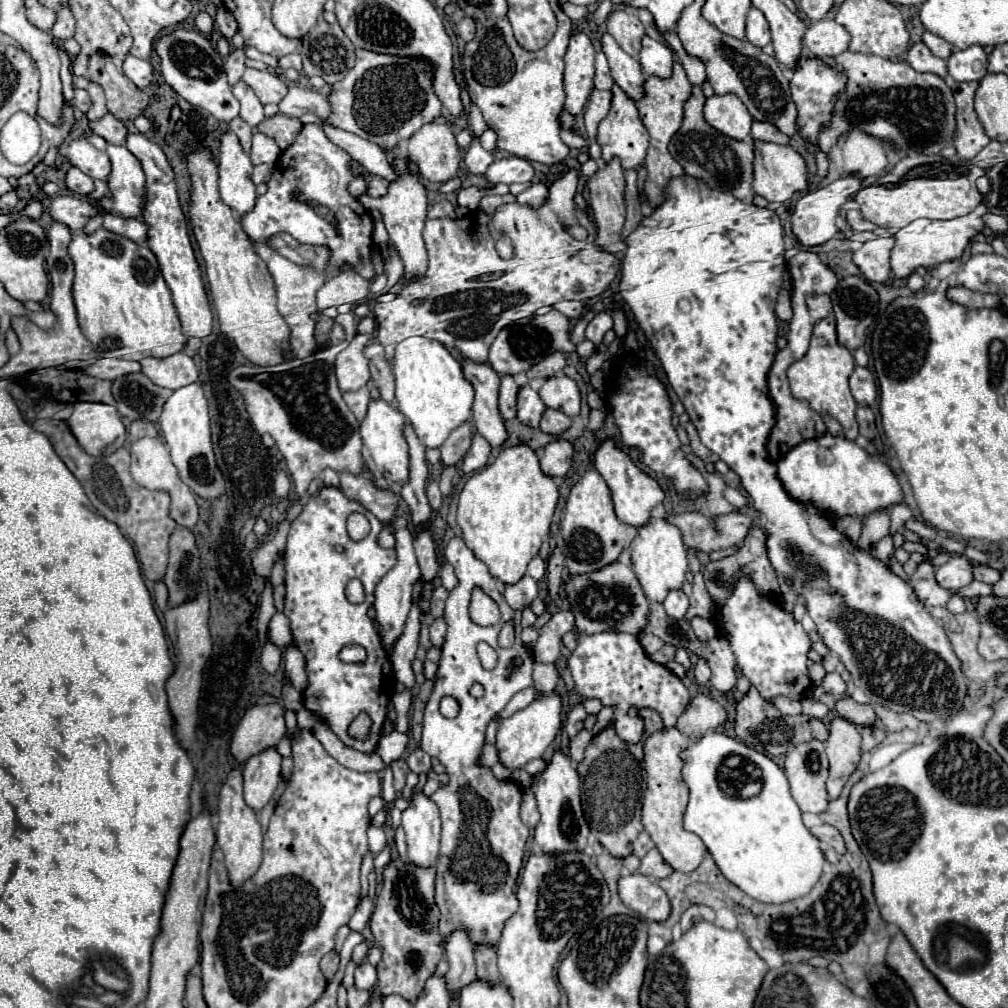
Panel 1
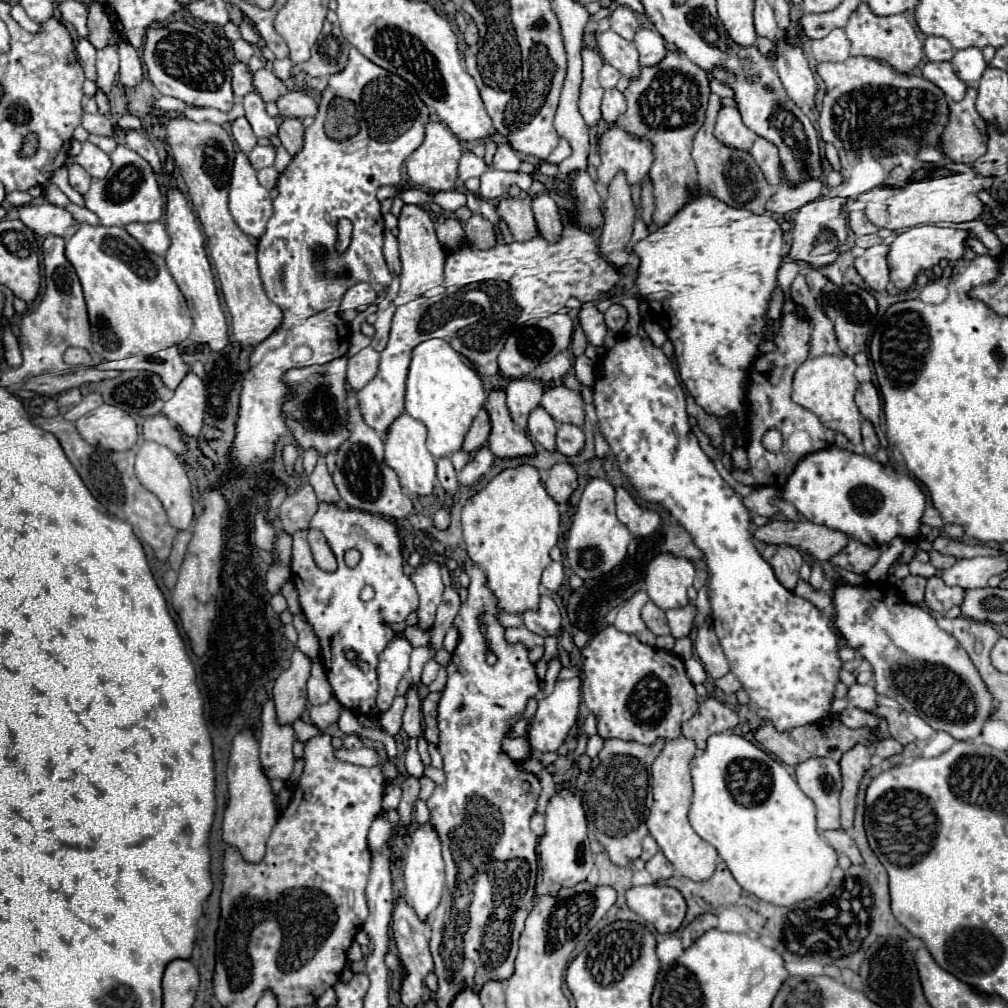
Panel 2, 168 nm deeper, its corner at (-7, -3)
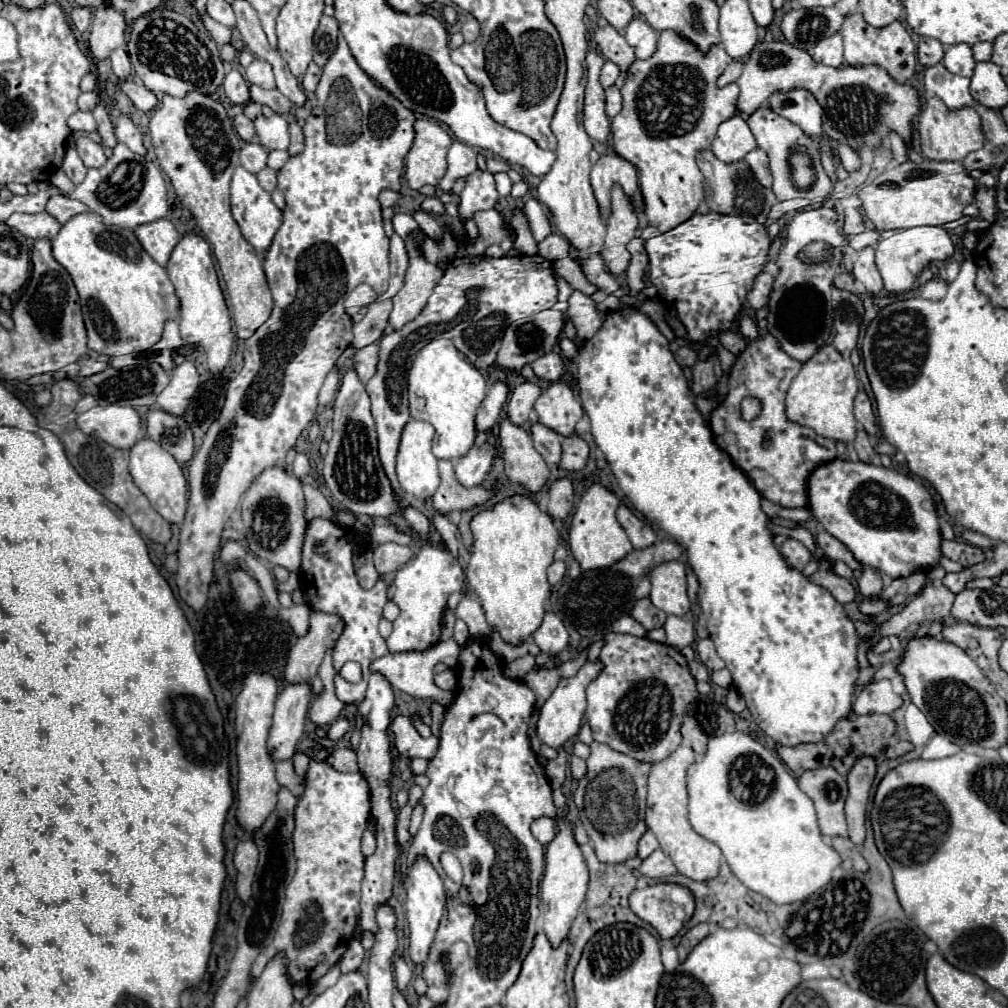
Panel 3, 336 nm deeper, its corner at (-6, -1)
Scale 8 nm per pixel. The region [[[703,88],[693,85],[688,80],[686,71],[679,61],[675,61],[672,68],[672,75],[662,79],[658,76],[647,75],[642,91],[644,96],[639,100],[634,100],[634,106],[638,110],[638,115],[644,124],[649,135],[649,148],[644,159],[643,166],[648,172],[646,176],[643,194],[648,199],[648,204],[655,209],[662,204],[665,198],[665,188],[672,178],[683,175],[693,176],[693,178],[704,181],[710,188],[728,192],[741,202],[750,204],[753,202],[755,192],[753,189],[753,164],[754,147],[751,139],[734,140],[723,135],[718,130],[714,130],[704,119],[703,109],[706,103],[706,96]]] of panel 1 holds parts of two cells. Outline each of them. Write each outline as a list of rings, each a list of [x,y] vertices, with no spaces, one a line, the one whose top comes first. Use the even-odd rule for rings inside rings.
[[[675,61],[672,68],[672,75],[662,79],[658,76],[647,75],[642,91],[644,96],[639,100],[634,100],[634,106],[638,110],[638,115],[644,124],[649,135],[649,148],[644,159],[643,166],[648,172],[646,176],[643,194],[648,199],[648,204],[655,209],[662,204],[665,198],[665,188],[672,178],[685,175],[682,165],[678,163],[668,149],[678,129],[682,127],[684,117],[684,106],[690,99],[693,84],[688,80],[686,71],[679,61]]]
[[[693,85],[690,99],[684,106],[682,127],[672,138],[668,149],[672,157],[682,165],[685,175],[704,181],[710,188],[728,192],[741,202],[753,202],[755,192],[753,189],[754,147],[751,139],[734,140],[714,130],[704,119],[703,109],[706,96],[703,88]]]

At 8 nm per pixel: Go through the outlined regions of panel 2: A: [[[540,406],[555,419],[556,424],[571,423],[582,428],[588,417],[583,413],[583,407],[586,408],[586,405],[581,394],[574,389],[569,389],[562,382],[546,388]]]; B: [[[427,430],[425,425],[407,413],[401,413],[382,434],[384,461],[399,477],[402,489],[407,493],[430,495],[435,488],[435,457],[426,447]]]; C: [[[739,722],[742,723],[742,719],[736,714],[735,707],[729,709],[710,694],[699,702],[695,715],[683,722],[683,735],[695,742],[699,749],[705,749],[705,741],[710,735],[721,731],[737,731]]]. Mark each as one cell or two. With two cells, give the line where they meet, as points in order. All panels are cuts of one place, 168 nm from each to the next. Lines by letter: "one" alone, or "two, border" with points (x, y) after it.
A: one
B: one
C: one

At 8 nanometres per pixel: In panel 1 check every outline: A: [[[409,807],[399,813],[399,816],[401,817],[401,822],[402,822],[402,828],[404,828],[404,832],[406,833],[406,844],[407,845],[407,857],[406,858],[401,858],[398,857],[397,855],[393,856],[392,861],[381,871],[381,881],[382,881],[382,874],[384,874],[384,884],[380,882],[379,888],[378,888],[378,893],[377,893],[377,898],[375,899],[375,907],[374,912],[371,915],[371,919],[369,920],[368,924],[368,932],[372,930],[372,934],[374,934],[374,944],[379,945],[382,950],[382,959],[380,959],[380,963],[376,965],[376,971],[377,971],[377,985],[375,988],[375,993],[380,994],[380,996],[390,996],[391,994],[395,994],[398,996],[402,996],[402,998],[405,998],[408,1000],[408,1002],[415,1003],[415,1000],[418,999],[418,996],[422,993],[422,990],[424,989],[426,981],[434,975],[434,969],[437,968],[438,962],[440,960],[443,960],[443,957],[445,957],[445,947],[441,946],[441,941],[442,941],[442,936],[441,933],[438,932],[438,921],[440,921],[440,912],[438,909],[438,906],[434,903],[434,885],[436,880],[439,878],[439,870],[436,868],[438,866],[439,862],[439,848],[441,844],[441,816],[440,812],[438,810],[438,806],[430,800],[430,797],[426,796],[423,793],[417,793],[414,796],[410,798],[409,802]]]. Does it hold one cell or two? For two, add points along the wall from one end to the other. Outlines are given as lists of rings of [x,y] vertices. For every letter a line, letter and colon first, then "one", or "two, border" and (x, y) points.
A: two, border (405, 858), (419, 867), (435, 867)

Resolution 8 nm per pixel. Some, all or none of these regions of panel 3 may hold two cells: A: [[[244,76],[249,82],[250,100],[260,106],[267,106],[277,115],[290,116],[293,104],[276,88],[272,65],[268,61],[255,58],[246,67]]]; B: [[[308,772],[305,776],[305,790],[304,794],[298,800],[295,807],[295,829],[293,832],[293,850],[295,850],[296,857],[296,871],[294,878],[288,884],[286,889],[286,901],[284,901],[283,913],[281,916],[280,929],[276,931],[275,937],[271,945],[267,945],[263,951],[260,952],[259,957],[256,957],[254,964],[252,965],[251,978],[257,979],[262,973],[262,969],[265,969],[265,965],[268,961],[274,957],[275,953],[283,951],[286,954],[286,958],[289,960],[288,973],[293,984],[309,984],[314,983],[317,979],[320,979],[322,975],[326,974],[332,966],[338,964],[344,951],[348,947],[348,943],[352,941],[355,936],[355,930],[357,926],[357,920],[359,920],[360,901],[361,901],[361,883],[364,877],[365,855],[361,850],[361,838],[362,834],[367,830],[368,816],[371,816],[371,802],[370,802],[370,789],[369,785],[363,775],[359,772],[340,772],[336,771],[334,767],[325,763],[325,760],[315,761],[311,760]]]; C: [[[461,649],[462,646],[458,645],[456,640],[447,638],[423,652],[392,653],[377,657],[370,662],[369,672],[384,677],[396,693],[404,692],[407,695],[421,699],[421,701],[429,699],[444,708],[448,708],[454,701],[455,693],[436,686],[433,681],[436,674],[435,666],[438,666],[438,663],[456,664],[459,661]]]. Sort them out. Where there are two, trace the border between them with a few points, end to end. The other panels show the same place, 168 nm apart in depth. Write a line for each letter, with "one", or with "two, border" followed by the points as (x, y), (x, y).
A: two, border (249, 84), (258, 84), (266, 89), (275, 88)
B: one
C: one

